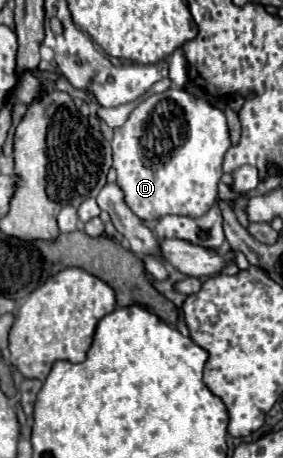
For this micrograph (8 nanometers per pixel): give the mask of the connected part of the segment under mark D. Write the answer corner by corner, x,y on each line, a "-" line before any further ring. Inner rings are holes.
170,87
164,93
154,93
148,99
140,101
130,113
128,121
122,127
114,129
112,167
118,175
116,183
124,191
124,201
138,219
152,221
164,215
202,217
216,201
218,183
222,177
222,161
228,149
230,139
224,113
212,107
208,101
186,93
184,89

